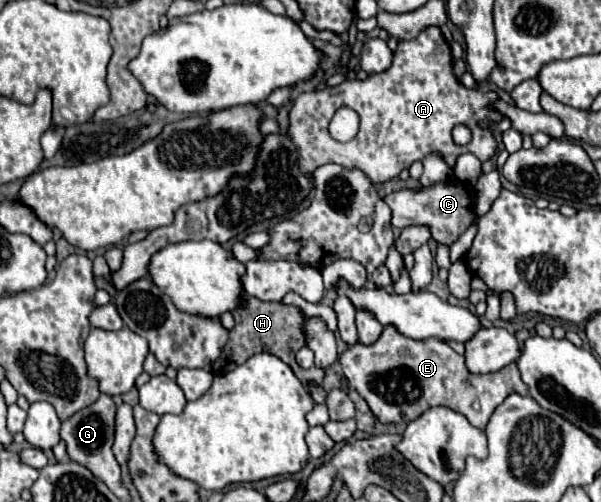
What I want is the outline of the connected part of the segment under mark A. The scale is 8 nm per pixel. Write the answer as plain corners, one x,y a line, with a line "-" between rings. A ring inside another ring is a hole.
427,27
415,39
399,41
397,53
387,71
369,75
365,81
353,79
353,81
343,81
337,87
327,87
323,91
301,93
291,109
289,135
267,135
265,137
255,171
249,177
231,179
227,189
221,191
215,199
203,199
203,203
189,203
187,207
181,207
171,225
153,229
143,241
127,245
127,249
123,251
123,267
117,273
111,273
113,285
117,289
123,289
129,283
145,277
147,275
147,259
151,259
151,255
155,251
159,251
159,247
165,247
169,243
179,243
179,241
187,241
187,239
211,239
215,243
225,245
229,239
241,235
247,227
251,227
255,223
261,223
261,221
273,219
273,217
285,217
295,205
299,205
309,195
309,191
313,189
311,175
313,175
315,167
319,167
323,163
339,163
349,169
359,167
363,173
367,173
367,177
375,185
381,185
381,183
397,177
403,169
411,167
411,163
423,161
433,151
439,151
445,157
445,161
451,163
451,167
455,167
455,159
459,157
459,153
467,153
467,151
475,153
481,161
491,159
497,149
493,131
481,129
477,125
477,121
479,119
491,119
491,121
503,119
497,111
489,109
489,103
493,103
497,99
497,93
491,91
487,85
483,85
483,89
465,89
459,83
459,79
455,77
451,61
453,61
453,57
451,57
447,41
441,35
441,29
-
343,105
355,109
361,117
361,129
359,129
357,137
347,143
339,143
329,135
329,121
331,121
333,113
-
455,125
469,127
471,141
467,145
457,145
453,141
451,131

